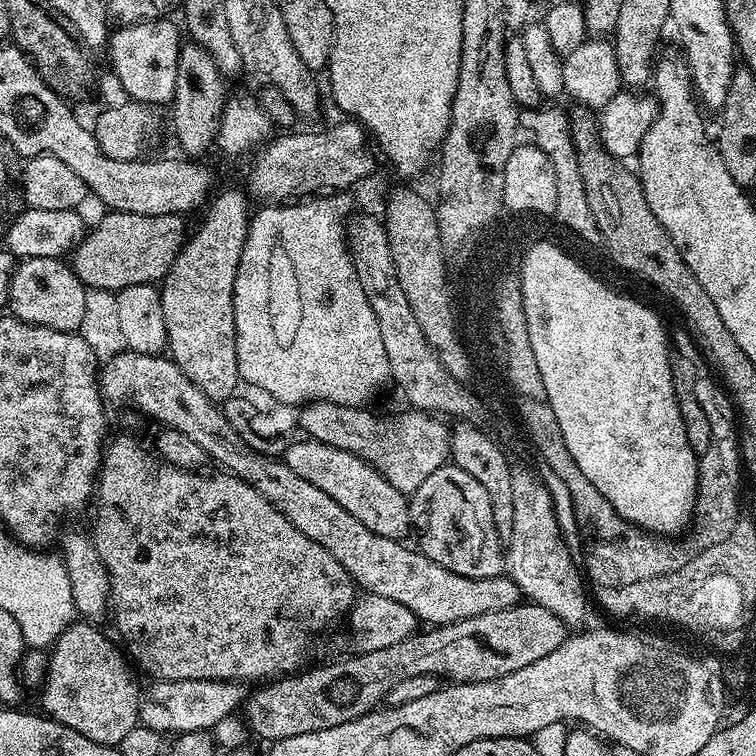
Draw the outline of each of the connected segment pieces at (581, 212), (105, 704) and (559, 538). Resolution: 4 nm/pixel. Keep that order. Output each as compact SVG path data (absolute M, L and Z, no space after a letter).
M556 106L523 109L520 114L521 129L532 135L531 143L544 151L554 166L555 187L558 190L555 219L584 240L599 241L600 231L594 222L590 202L586 202L586 186L582 182L582 170L578 170L578 154L572 141L572 121L567 111L564 113L562 109L552 107Z
M80 620L56 639L49 653L47 680L39 693L41 709L49 719L70 726L92 742L117 747L139 723L142 690L125 653L96 627Z
M513 469L514 528L506 544L506 568L521 593L535 604L557 613L570 628L578 625L586 616L586 592L584 578L579 574L572 554L562 534L549 490L530 472Z

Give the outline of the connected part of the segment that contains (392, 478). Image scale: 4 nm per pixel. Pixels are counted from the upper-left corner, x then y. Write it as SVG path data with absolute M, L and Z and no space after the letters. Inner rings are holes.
M314 400L310 404L303 405L300 412L300 428L305 437L333 444L335 448L341 448L347 452L353 452L358 458L362 458L368 464L372 464L394 486L394 490L405 494L414 493L418 486L426 481L430 474L434 474L440 467L447 465L450 460L450 428L444 425L443 419L424 411L407 410L397 416L375 416L367 412L367 407L338 406L334 402L322 402Z

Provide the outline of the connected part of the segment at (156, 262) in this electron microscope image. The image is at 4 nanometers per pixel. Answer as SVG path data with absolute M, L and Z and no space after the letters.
M129 212L103 213L96 225L89 227L84 239L76 245L70 263L76 277L89 290L105 288L109 294L126 286L159 283L173 265L186 236L181 215L140 215Z

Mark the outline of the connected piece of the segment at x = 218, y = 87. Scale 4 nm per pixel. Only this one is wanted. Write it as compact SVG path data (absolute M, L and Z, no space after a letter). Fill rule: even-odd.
M191 40L183 43L178 58L178 77L175 79L175 94L170 108L172 110L172 126L177 142L188 156L199 156L215 143L216 134L224 112L224 101L227 93L222 76L214 60Z

